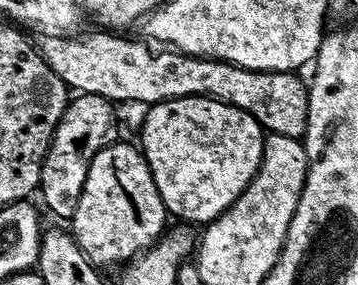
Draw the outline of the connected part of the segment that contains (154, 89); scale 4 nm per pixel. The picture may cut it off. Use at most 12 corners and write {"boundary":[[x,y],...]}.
{"boundary":[[117,32],[41,34],[70,91],[114,104],[203,96],[300,139],[296,73]]}

